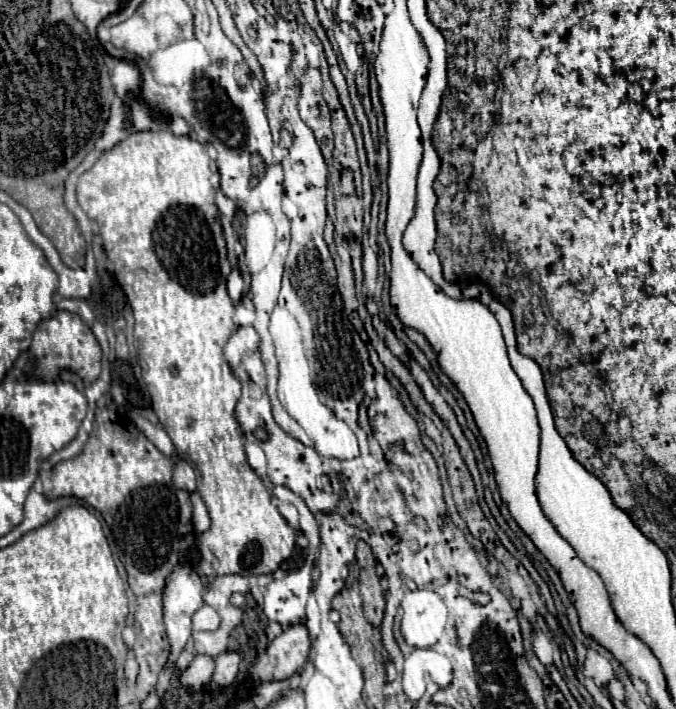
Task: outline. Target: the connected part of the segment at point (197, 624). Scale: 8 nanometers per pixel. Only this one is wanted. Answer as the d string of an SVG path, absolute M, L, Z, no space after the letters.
M204 605L196 615L194 615L194 625L196 631L214 631L220 627L220 615L216 613L216 609L212 609L210 605Z

